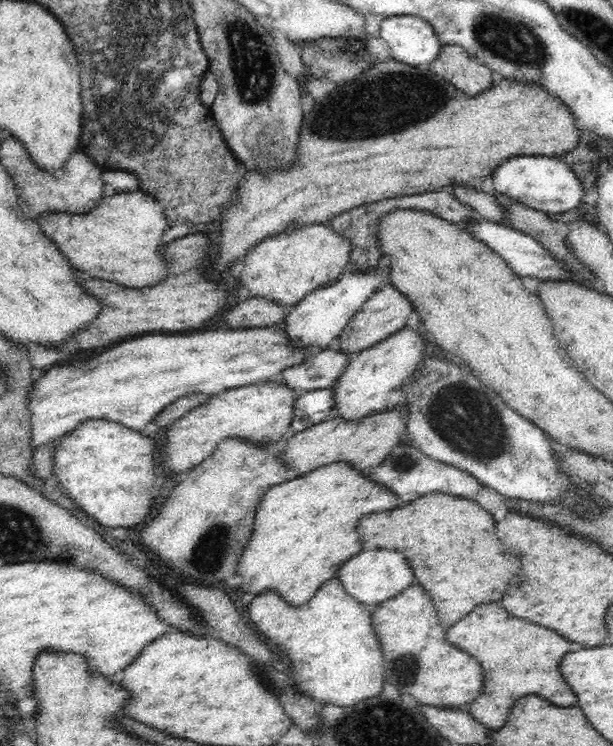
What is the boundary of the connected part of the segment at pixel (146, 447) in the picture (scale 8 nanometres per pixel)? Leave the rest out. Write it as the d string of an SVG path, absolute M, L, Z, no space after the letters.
M86 420L80 422L67 434L56 441L56 452L52 462L53 474L64 494L70 497L82 511L93 517L97 523L108 529L133 529L146 520L152 510L156 496L152 496L150 488L158 474L154 474L154 448L156 442L152 436L143 436L140 432L108 420Z

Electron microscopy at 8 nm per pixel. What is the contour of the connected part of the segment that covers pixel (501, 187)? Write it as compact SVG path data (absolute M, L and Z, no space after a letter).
M518 156L498 166L491 175L494 191L544 213L566 212L580 206L584 185L561 156Z

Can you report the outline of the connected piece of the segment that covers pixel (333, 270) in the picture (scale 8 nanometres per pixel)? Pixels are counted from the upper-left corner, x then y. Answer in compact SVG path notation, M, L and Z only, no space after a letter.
M324 222L290 228L286 233L265 238L249 250L238 280L242 280L250 296L291 308L313 290L333 284L347 270L350 250L350 241Z

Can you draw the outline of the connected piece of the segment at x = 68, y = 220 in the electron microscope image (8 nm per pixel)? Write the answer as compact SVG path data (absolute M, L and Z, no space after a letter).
M137 190L123 192L112 196L104 196L98 206L86 214L70 214L69 211L43 211L35 218L42 232L55 244L59 252L66 257L67 264L77 270L88 270L93 279L110 280L118 285L138 288L150 286L150 282L158 282L162 278L162 234L172 225L168 222L158 201L148 193Z

